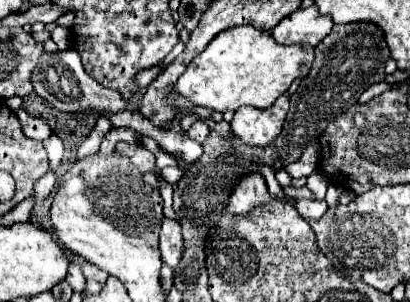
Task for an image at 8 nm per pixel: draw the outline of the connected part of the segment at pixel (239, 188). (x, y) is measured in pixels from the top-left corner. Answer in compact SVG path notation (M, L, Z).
M250 171L248 175L244 175L234 183L226 211L232 215L246 215L256 205L268 203L268 201L272 201L272 197L266 191L262 175L258 171Z

